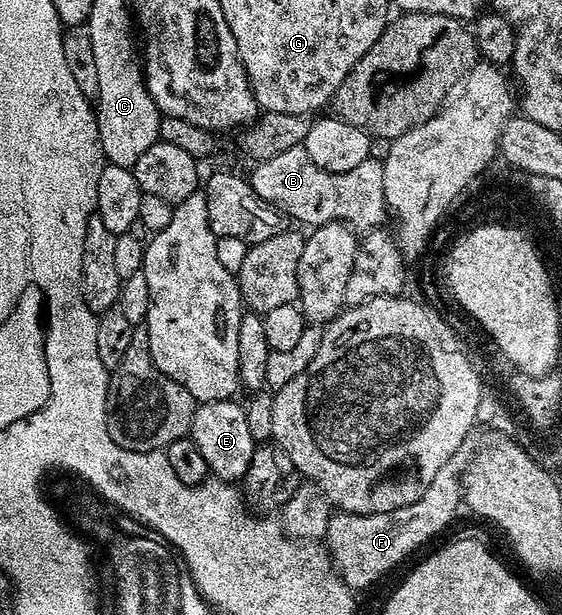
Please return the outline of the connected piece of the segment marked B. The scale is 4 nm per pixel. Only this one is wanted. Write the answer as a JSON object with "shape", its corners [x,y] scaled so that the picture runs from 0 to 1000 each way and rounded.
{"shape":[[[534,236],[507,242],[507,249],[493,249],[493,255],[459,260],[448,270],[454,273],[443,283],[443,296],[457,320],[495,340],[512,358],[548,363],[548,371],[580,363],[616,363],[632,372],[667,372],[690,361],[692,345],[680,267],[665,259],[657,255],[614,281],[593,281],[564,270]]]}

